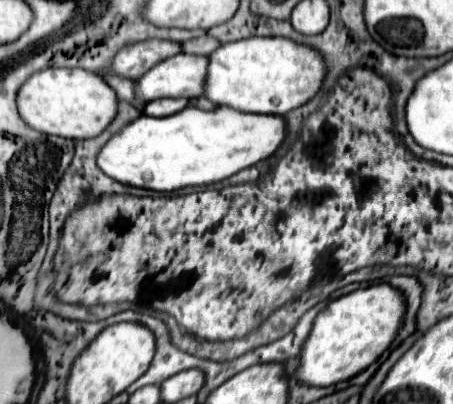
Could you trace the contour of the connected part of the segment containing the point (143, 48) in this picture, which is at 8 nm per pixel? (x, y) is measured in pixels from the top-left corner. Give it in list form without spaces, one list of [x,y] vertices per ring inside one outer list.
[[[150,39],[144,43],[134,43],[118,51],[116,59],[112,61],[112,71],[120,77],[128,79],[140,79],[144,73],[148,73],[154,65],[158,65],[162,59],[168,59],[170,55],[178,55],[182,51],[180,43],[174,41],[162,41],[162,39]]]

